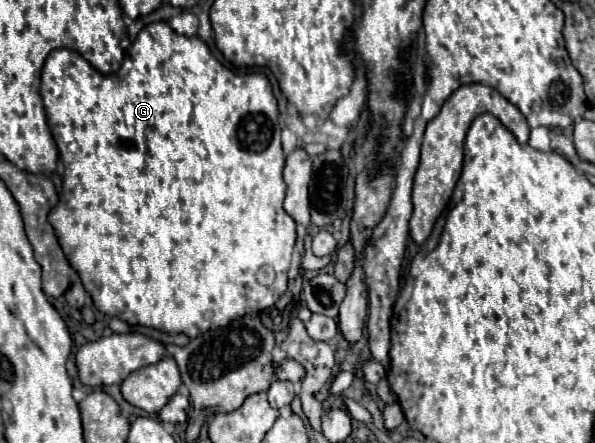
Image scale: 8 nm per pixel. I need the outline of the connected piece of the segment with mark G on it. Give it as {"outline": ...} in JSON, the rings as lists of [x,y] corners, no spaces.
{"outline":[[[150,23],[138,33],[134,45],[128,51],[126,69],[128,71],[120,67],[118,73],[110,75],[98,73],[86,59],[82,59],[80,53],[70,49],[54,49],[42,67],[40,95],[44,99],[48,127],[54,135],[60,151],[60,161],[64,165],[62,195],[58,205],[50,211],[48,221],[54,227],[54,233],[70,267],[80,275],[84,289],[92,295],[94,307],[100,309],[104,315],[118,317],[130,325],[152,327],[162,333],[186,333],[188,337],[196,337],[208,329],[224,327],[238,317],[256,315],[260,311],[272,309],[270,305],[274,305],[286,291],[286,273],[296,243],[296,223],[282,209],[282,201],[286,195],[286,183],[282,179],[284,155],[280,145],[278,107],[276,99],[272,97],[268,77],[262,73],[232,73],[210,53],[208,45],[202,39],[198,39],[196,35],[178,35],[168,23]]]}

